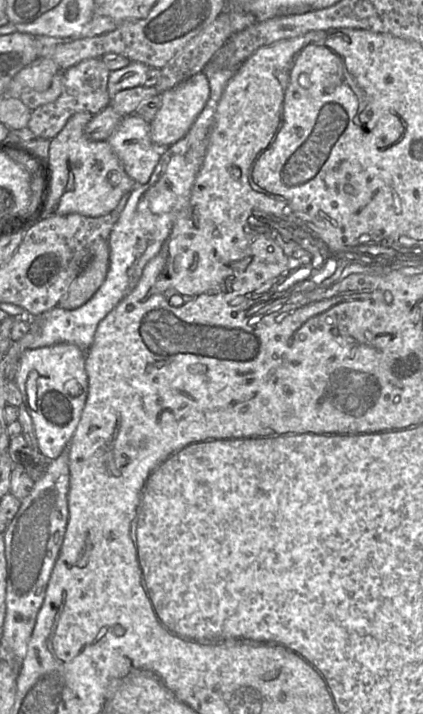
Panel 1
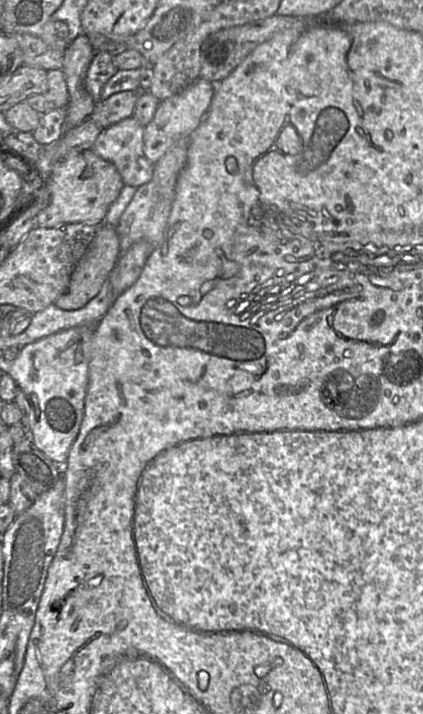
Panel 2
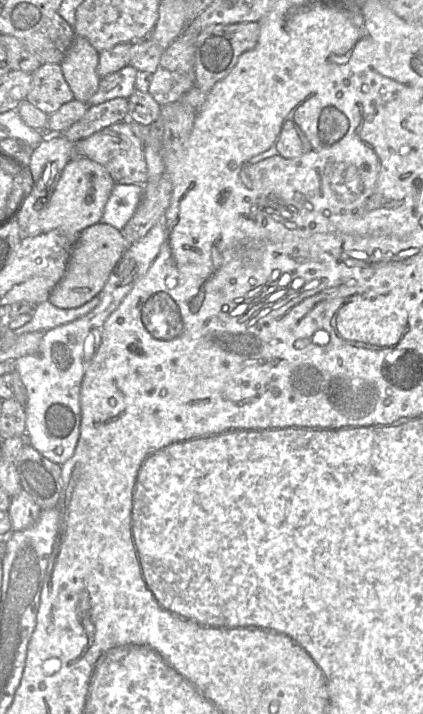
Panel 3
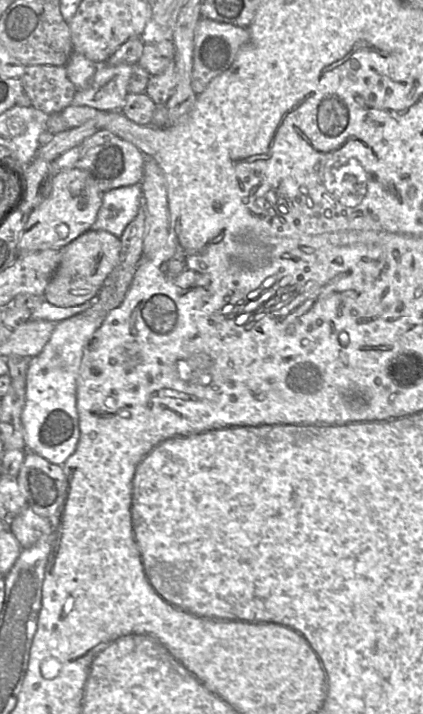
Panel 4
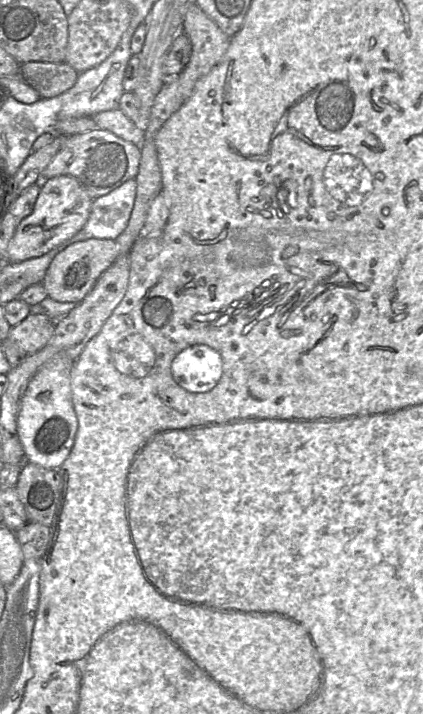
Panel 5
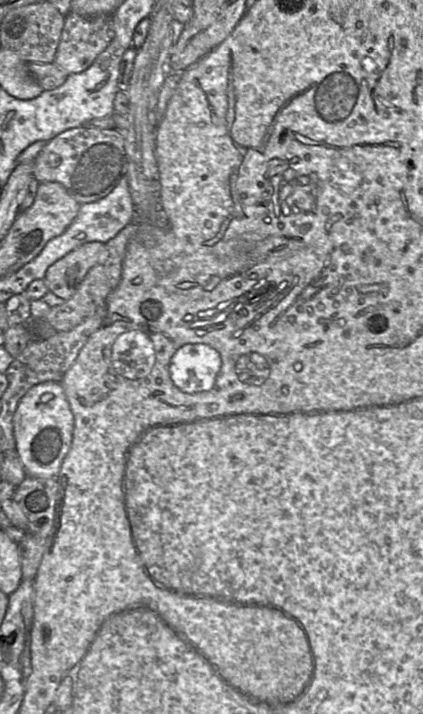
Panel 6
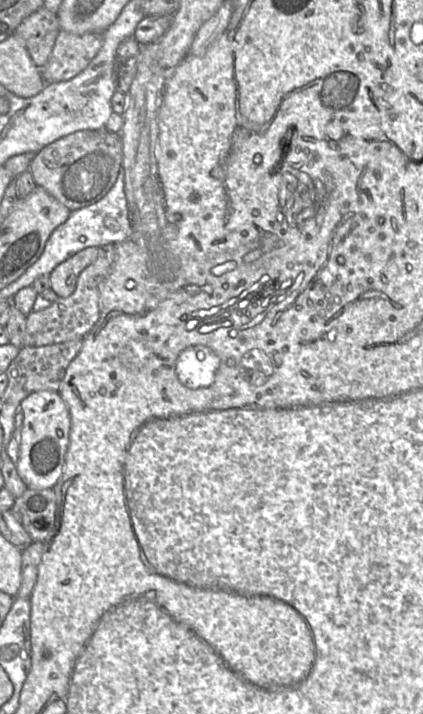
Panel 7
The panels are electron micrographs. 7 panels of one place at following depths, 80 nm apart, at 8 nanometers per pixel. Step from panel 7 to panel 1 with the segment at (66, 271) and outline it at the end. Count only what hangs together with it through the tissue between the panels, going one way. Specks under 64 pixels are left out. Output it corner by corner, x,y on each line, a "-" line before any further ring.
108,241
102,242
91,260
70,284
58,307
74,310
84,305
103,284
109,269

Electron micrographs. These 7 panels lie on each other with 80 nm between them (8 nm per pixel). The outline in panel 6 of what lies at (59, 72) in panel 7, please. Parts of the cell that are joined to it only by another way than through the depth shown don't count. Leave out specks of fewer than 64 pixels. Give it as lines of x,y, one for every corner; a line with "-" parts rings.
70,12
65,18
54,64
68,75
81,73
108,47
114,34
113,14
83,16

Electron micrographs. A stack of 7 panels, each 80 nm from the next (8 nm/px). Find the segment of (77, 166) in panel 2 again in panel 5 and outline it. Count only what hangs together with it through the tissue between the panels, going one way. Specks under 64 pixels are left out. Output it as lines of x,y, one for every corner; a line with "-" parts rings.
72,176
43,179
34,209
19,223
8,245
10,263
40,257
73,237
86,224
92,200

